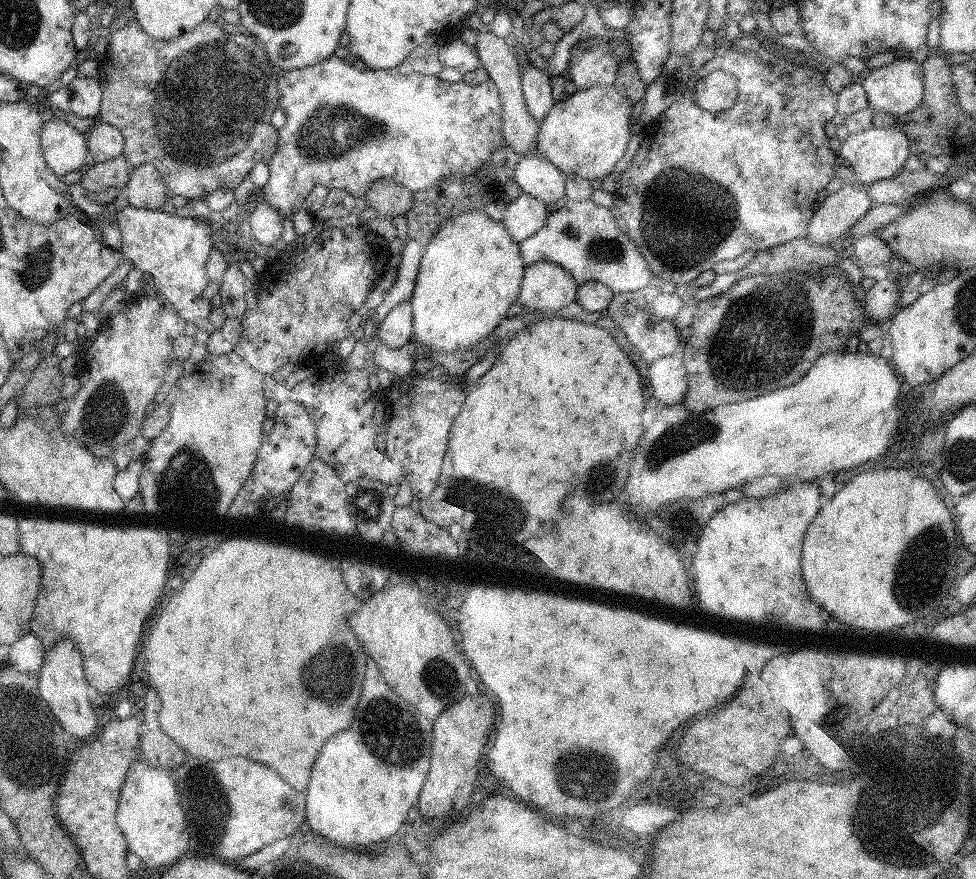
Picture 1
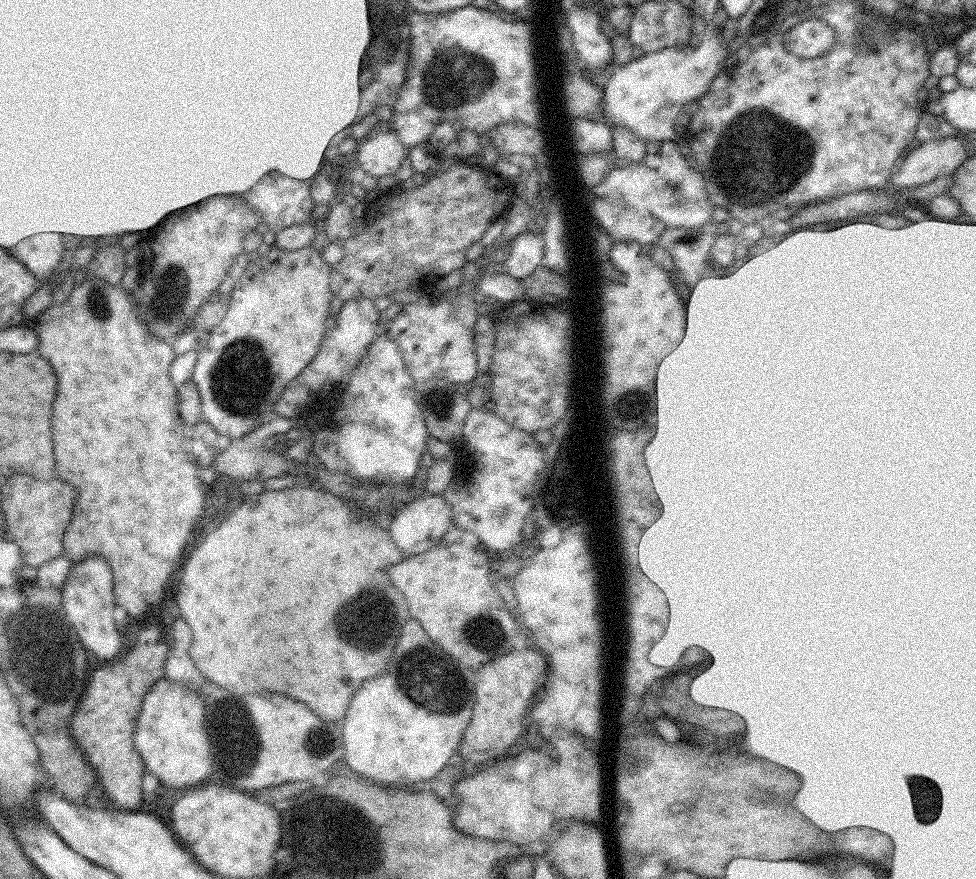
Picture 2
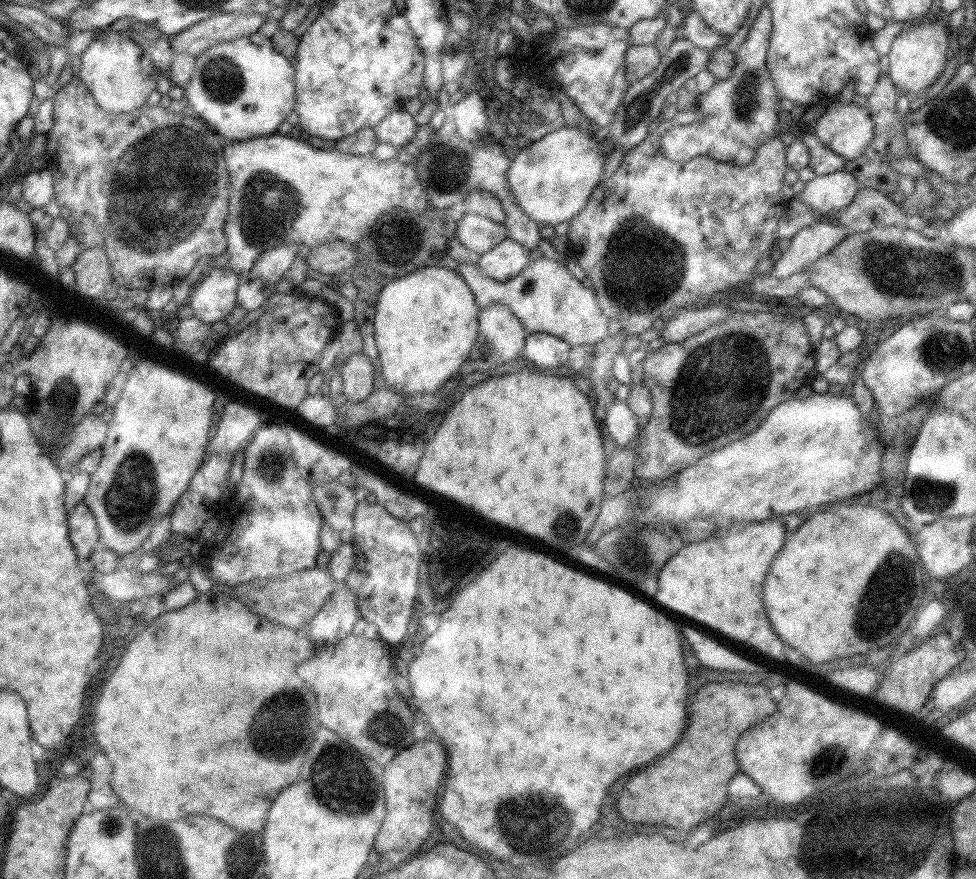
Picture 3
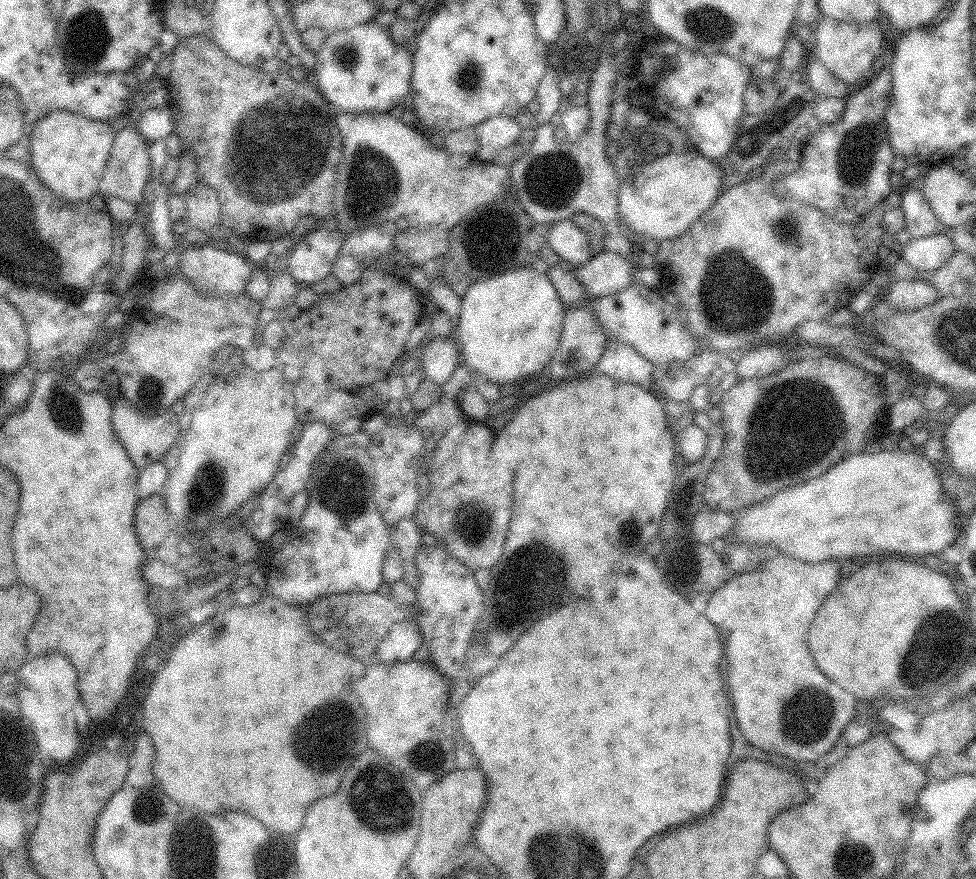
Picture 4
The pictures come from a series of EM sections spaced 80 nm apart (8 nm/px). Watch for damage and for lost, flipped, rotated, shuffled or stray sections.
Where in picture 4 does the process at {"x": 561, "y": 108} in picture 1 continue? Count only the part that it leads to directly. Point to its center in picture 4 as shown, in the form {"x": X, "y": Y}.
{"x": 660, "y": 200}

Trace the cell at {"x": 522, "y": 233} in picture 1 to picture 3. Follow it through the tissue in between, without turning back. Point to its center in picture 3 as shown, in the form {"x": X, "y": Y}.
{"x": 508, "y": 260}

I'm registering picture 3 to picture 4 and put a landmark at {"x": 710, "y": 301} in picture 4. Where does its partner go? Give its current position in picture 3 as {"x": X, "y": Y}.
{"x": 621, "y": 272}

